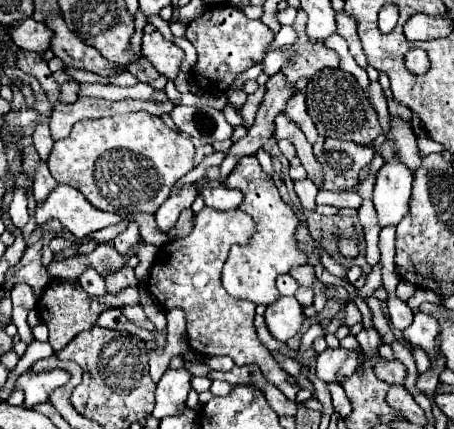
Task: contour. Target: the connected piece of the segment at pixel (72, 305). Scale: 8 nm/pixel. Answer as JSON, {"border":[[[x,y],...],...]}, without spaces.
{"border":[[[50,282],[36,304],[40,304],[40,308],[38,308],[40,318],[50,330],[52,348],[62,350],[76,334],[80,334],[82,330],[92,330],[96,326],[96,318],[102,312],[140,304],[140,292],[136,288],[128,288],[128,290],[124,290],[124,294],[104,294],[104,296],[92,298],[82,290],[82,286],[78,282]]]}

